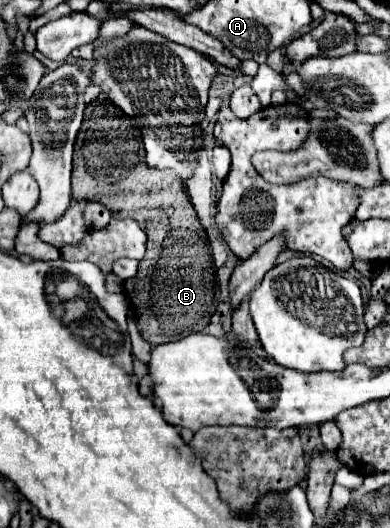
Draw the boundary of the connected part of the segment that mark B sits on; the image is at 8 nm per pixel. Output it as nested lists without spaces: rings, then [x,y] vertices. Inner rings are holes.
[[[110,101],[88,105],[74,145],[72,195],[74,199],[98,201],[122,217],[132,217],[146,231],[146,255],[136,277],[124,281],[124,295],[134,309],[142,337],[150,345],[158,345],[202,331],[210,323],[216,311],[216,267],[206,229],[182,181],[172,169],[146,165],[140,137],[140,129],[134,127],[134,121],[122,115]],[[174,231],[194,231],[194,235],[170,235]]]

